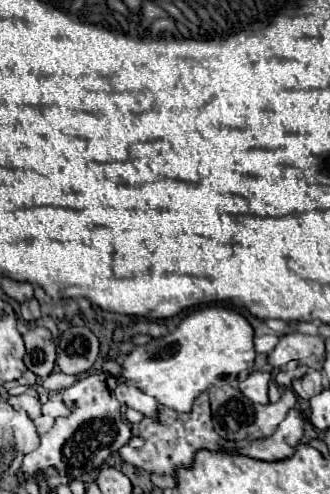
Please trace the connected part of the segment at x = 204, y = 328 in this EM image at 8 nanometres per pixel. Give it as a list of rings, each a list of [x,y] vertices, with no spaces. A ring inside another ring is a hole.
[[[219,304],[199,309],[188,314],[175,332],[135,346],[125,354],[117,378],[157,398],[159,404],[171,410],[191,412],[193,400],[201,392],[209,390],[213,384],[229,384],[243,370],[253,368],[255,348],[251,324],[241,314]]]

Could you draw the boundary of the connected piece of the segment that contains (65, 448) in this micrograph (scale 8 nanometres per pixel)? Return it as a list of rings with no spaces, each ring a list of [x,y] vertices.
[[[77,380],[61,394],[63,398],[71,398],[75,402],[75,410],[67,418],[57,418],[55,426],[45,436],[41,436],[41,444],[23,458],[21,472],[25,476],[53,466],[59,472],[79,478],[81,474],[103,466],[105,460],[131,438],[129,422],[121,420],[121,404],[112,390],[105,392],[105,386],[79,386]]]

